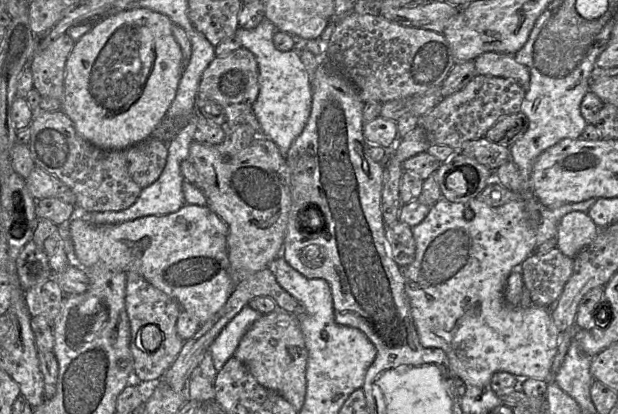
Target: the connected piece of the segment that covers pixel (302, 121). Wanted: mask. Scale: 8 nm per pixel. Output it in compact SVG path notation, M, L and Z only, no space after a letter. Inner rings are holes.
M267 19L251 30L238 28L236 36L241 47L249 50L258 63L259 93L252 105L263 133L278 147L282 156L286 158L293 141L303 131L311 111L312 87L305 66L301 62L297 51L279 51L273 44L276 27Z

